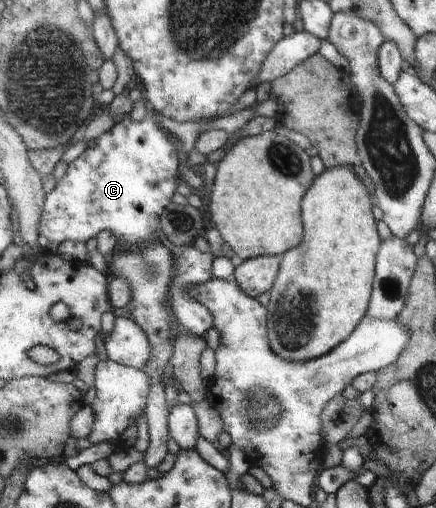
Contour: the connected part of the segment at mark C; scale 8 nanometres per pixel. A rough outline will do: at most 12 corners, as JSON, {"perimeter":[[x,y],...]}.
{"perimeter":[[149,108],[116,121],[45,197],[42,250],[101,231],[134,249],[176,191]]}

